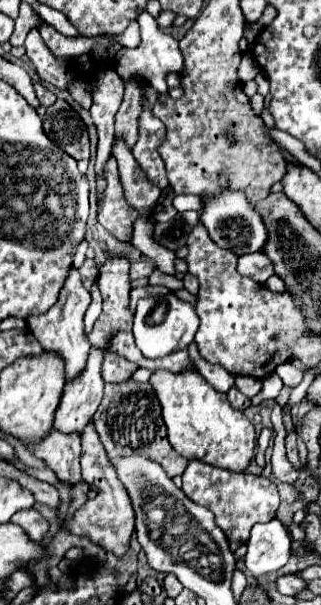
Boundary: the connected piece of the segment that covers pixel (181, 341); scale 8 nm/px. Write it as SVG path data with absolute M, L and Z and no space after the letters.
M169 293L165 297L149 297L149 299L139 301L137 311L135 311L133 335L135 335L137 347L147 359L161 359L165 355L185 349L193 341L197 327L199 327L199 319L193 305L179 301L173 293Z

